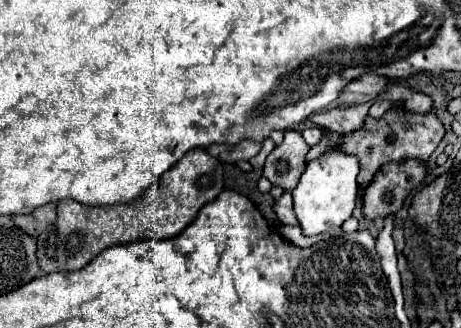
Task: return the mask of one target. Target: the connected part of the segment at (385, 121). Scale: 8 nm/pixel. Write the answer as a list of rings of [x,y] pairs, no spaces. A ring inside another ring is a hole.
[[[387,111],[381,119],[367,117],[365,125],[349,135],[343,137],[343,143],[337,147],[341,151],[347,151],[359,159],[361,171],[359,171],[359,187],[365,189],[375,173],[385,165],[387,161],[405,161],[405,159],[423,159],[427,161],[431,153],[437,149],[445,135],[443,123],[437,119],[435,113],[417,115],[411,113],[409,117],[403,115],[403,111]]]

